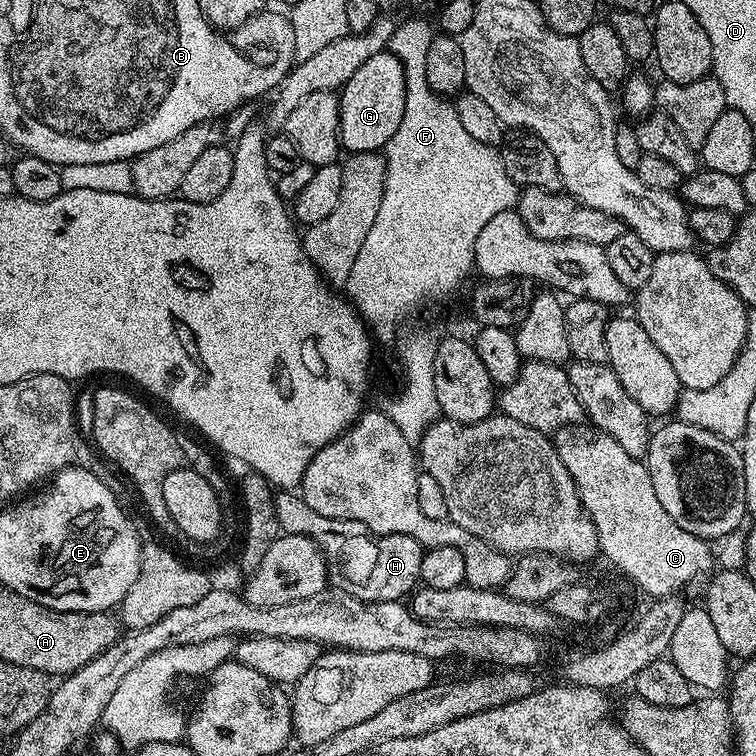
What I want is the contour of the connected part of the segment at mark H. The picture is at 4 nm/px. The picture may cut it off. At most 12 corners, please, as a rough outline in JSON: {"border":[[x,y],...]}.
{"border":[[277,495],[281,533],[320,547],[326,580],[359,600],[403,601],[426,550],[406,534],[322,518]]}

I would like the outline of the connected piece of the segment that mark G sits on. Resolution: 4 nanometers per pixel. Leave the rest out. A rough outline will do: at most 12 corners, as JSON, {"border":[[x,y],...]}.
{"border":[[390,50],[358,66],[340,97],[345,153],[387,149],[406,110]]}

